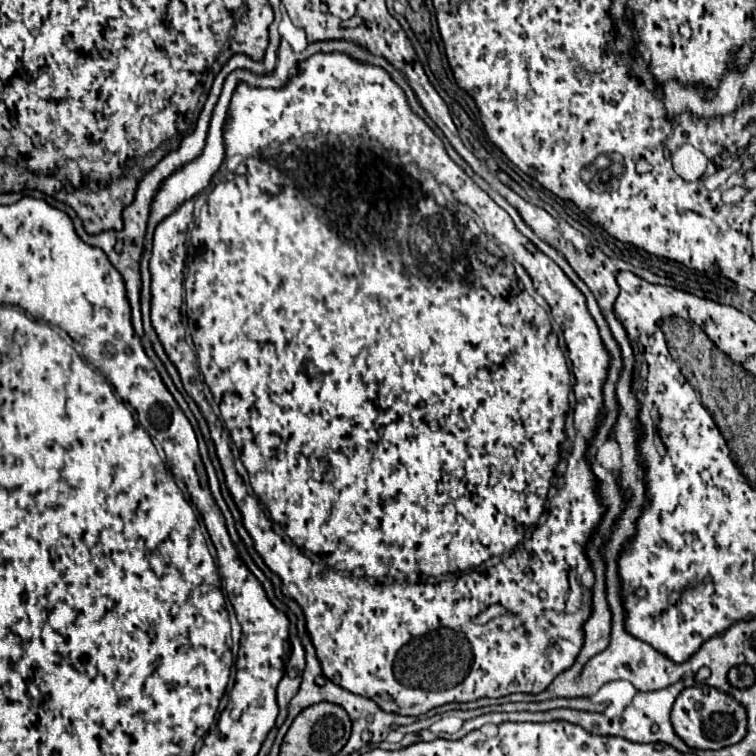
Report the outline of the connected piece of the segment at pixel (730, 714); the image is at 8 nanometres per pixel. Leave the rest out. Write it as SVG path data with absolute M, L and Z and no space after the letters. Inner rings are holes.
M707 684L689 686L677 696L671 712L671 724L677 736L689 748L701 748L701 750L719 750L725 746L733 746L747 734L745 708L733 696Z

